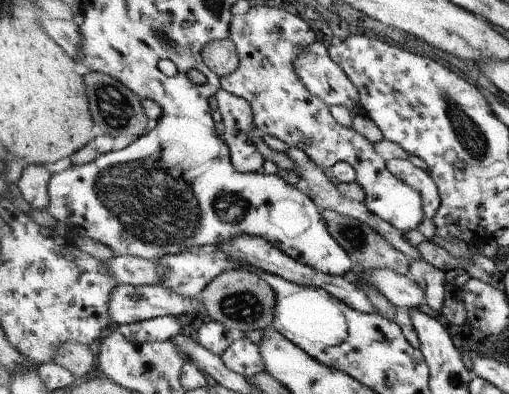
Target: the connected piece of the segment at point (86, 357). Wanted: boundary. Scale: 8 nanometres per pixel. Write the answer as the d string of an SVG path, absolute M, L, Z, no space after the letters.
M69 342L59 350L57 359L54 362L71 370L77 377L83 378L93 368L99 366L100 356L90 346Z

